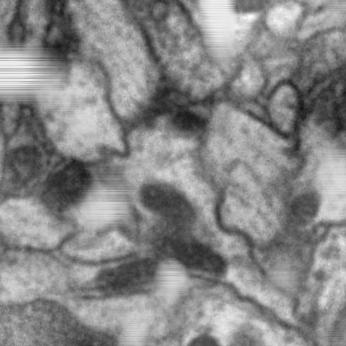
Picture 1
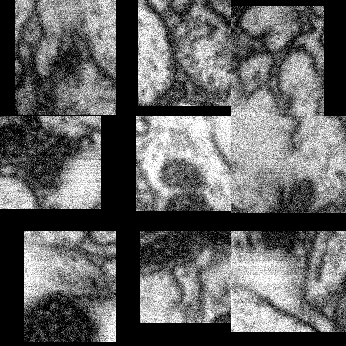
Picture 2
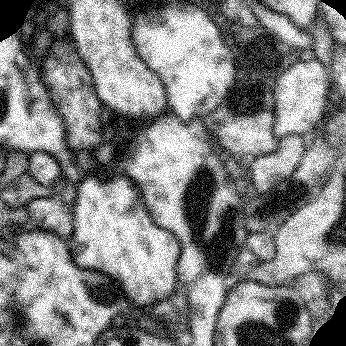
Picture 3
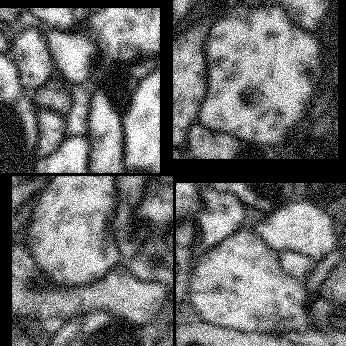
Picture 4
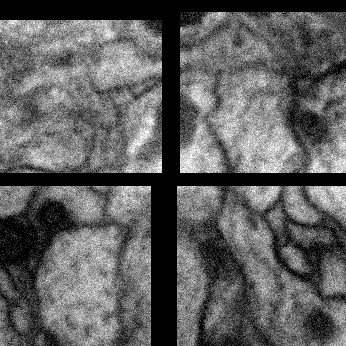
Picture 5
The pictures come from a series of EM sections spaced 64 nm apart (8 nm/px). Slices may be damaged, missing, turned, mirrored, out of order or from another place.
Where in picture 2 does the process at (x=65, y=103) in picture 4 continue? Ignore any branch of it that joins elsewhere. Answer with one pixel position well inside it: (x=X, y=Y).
(x=255, y=71)

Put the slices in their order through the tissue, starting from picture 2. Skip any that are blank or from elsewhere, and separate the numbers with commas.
2, 1, 3, 5, 4

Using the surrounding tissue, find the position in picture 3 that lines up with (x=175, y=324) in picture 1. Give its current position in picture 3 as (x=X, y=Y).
(x=286, y=272)

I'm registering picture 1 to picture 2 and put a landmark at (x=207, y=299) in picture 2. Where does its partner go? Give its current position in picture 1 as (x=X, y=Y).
(x=183, y=323)

